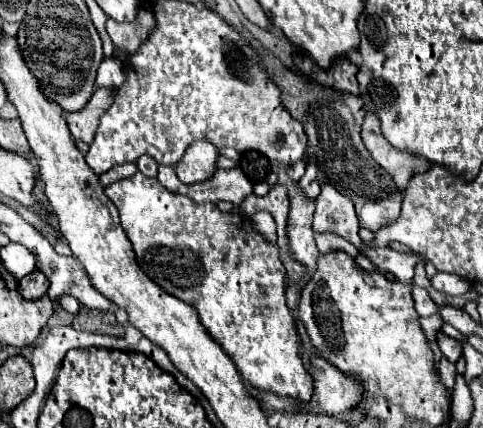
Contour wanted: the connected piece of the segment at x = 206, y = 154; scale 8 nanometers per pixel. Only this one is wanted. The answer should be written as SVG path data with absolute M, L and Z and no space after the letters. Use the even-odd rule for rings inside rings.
M209 140L193 142L185 156L175 166L175 172L183 184L197 184L203 180L211 180L217 172L217 160L219 160L217 146L209 144Z

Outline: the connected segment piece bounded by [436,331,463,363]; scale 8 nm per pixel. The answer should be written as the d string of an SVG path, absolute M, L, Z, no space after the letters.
M441 331L436 335L437 344L443 355L451 362L456 363L462 356L462 343L446 336Z

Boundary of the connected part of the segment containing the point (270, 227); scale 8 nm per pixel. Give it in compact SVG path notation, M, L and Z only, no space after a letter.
M257 212L251 216L251 220L253 220L253 228L257 228L257 232L261 232L269 242L277 242L275 220L269 212Z

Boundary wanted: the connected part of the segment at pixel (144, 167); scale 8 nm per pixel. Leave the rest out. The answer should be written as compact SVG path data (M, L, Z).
M141 156L141 160L137 160L135 162L137 164L137 170L141 172L141 174L145 174L145 176L157 176L157 162L153 160L153 158L149 158L149 156Z

